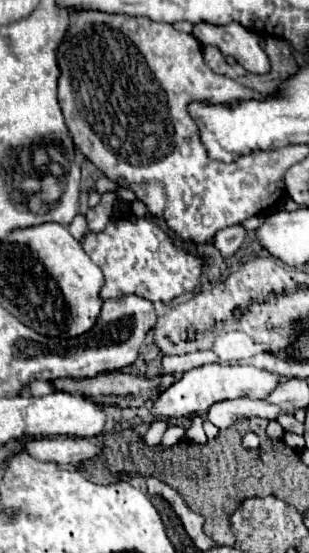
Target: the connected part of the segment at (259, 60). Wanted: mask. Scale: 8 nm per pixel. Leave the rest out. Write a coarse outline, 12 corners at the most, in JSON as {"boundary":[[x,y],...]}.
{"boundary":[[199,23],[193,35],[253,75],[271,71],[257,35],[239,23]]}

